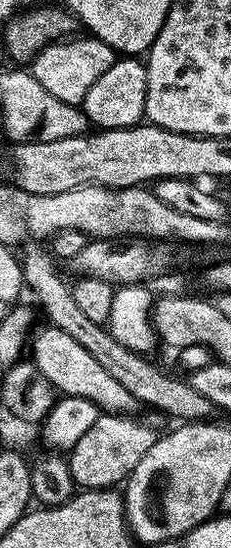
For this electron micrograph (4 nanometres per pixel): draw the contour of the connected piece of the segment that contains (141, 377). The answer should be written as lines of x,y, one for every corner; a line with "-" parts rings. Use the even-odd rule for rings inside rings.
29,243
24,246
25,257
20,258
21,270
23,271
23,279
25,280
25,289
33,292
37,296
42,307
45,308
48,324
57,325
63,331
67,331
67,335
71,335
71,339
76,339
82,347
87,347
87,351
91,351
91,355
95,355
95,359
99,359
99,363
106,371
111,371
111,375
123,387
127,387
127,391
131,391
131,395
136,402
150,405
153,409
158,409
161,413
166,413
169,417
178,417
178,422
187,421
208,421
214,416
215,406
211,399
207,399
207,395
201,395
195,387
191,387
191,383
187,379
181,381
177,377
172,377
165,369
160,369
155,362
146,354
136,353
127,347
123,347
123,343
119,343
110,335
105,325
94,323
84,311
79,308
79,303
75,303
75,295
73,294
73,286
63,274
57,270
59,265
58,258
53,255
48,248
45,249
41,243

